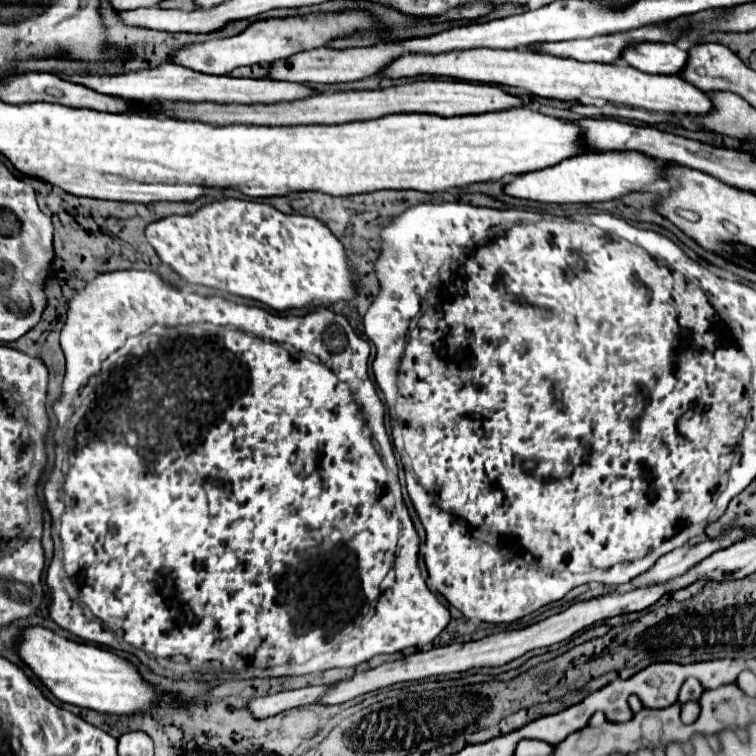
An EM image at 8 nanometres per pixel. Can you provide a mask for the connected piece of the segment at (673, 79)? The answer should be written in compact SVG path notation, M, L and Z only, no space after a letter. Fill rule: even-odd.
M463 49L463 51L449 51L439 55L403 55L381 69L385 77L413 77L413 75L439 75L439 77L451 77L451 79L463 79L463 81L479 81L479 83L501 83L519 89L527 95L539 95L549 99L565 99L580 103L583 97L591 99L603 99L607 103L615 105L629 105L629 107L641 107L647 111L661 111L661 113L691 113L691 115L703 115L711 111L709 97L693 87L691 83L683 81L679 75L651 75L637 71L635 67L629 67L625 63L583 63L575 59L563 59L563 57L551 57L551 55L539 55L523 49Z

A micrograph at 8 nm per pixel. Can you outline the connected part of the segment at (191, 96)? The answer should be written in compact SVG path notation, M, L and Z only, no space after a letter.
M165 63L161 67L143 69L137 73L127 75L115 75L115 77L97 77L97 75L75 75L75 77L63 77L73 83L81 83L85 87L91 87L93 91L105 93L105 95L119 95L125 99L159 99L159 101L185 101L185 103L281 103L281 101L299 101L311 95L317 95L319 91L313 87L307 87L305 83L291 83L291 81L275 81L275 79L235 79L229 75L207 75L199 71L191 71L181 65Z

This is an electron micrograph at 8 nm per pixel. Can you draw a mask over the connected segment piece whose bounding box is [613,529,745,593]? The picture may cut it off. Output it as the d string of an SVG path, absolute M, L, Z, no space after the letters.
M733 529L727 535L721 535L717 539L707 539L695 547L691 547L691 545L679 547L679 549L663 555L649 571L637 575L637 579L631 579L625 585L617 585L613 593L633 591L633 589L651 587L651 585L659 585L659 583L667 583L671 579L677 579L677 577L685 575L691 567L695 567L701 559L709 557L711 553L715 553L719 549L727 549L729 545L737 543L743 535L745 535L743 529Z

